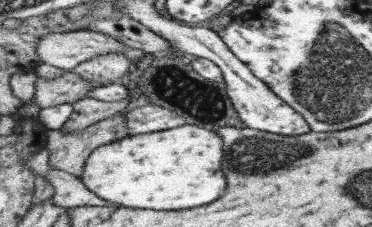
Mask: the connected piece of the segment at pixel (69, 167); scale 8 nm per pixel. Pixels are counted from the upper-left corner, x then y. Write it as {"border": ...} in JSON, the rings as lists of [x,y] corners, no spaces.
{"border":[[[126,112],[119,113],[110,119],[97,122],[96,125],[91,125],[88,129],[64,135],[59,130],[49,130],[47,137],[46,149],[50,152],[49,165],[51,168],[61,170],[71,174],[71,176],[80,177],[85,174],[86,163],[90,158],[91,153],[99,147],[116,143],[117,141],[127,138],[129,134],[128,126],[126,125]]]}

